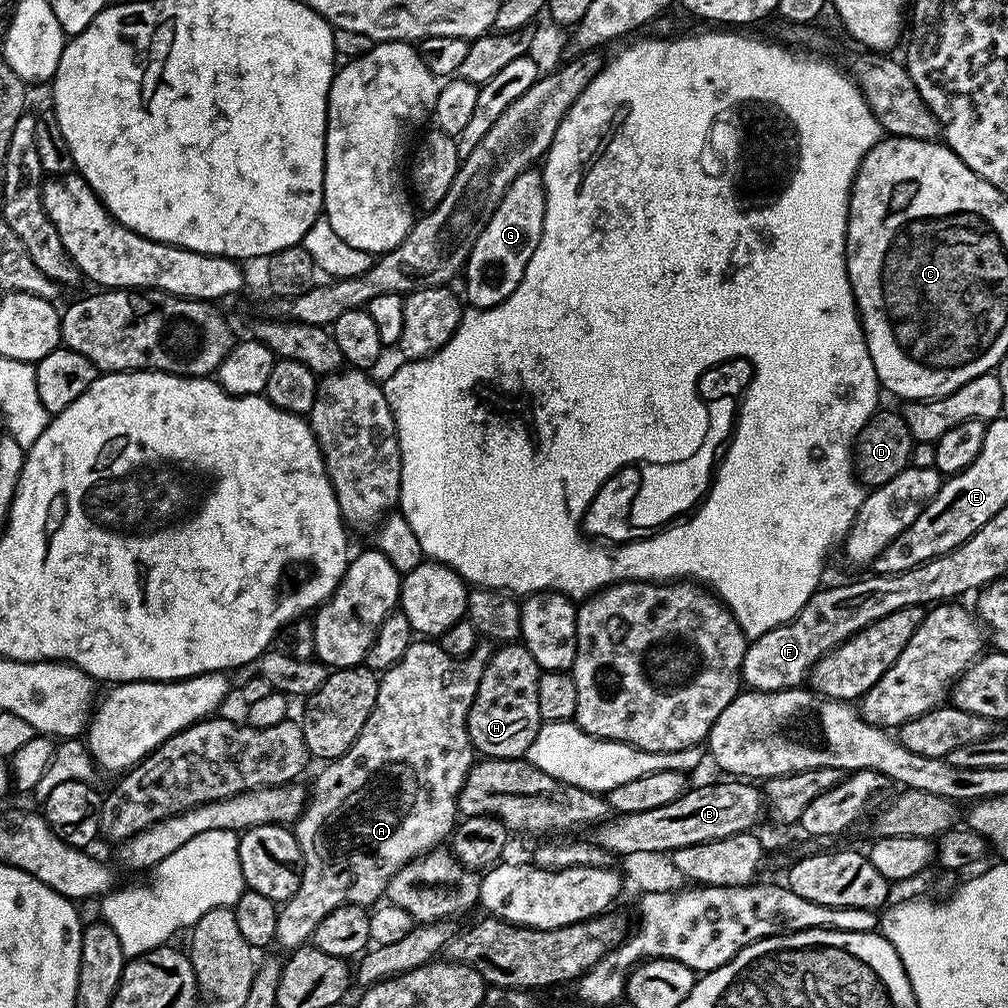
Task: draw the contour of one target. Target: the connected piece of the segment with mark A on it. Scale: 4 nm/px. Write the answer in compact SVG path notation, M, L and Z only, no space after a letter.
M428 638L417 639L402 654L400 661L394 666L390 666L380 676L378 686L378 698L374 702L374 710L370 718L366 718L366 726L362 726L362 734L350 746L346 754L342 754L336 760L329 760L323 765L324 768L316 776L312 788L310 784L310 795L304 805L304 813L294 825L296 841L304 855L304 873L300 876L300 888L290 897L287 902L281 903L278 908L278 930L276 931L275 943L281 944L285 950L293 950L307 945L315 933L315 928L331 911L343 904L356 904L361 906L372 906L385 895L388 883L393 874L400 868L404 868L415 860L417 856L423 856L425 852L435 849L437 846L449 839L452 829L458 823L458 801L460 791L466 782L468 772L474 763L474 749L472 739L468 733L468 715L470 706L474 702L474 694L478 694L478 682L482 682L482 674L486 670L488 660L494 651L493 645L488 642L481 642L476 645L469 656L451 656L442 650L439 643Z

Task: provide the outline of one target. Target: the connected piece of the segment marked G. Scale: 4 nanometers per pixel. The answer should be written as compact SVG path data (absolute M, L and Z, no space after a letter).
M536 170L518 174L510 184L510 190L506 190L498 210L494 210L494 218L486 222L486 230L482 230L478 242L474 242L474 250L468 255L463 295L466 300L468 295L467 303L471 307L493 308L518 290L518 282L522 282L522 274L526 274L526 262L530 262L534 250L538 250L545 214L543 175Z

